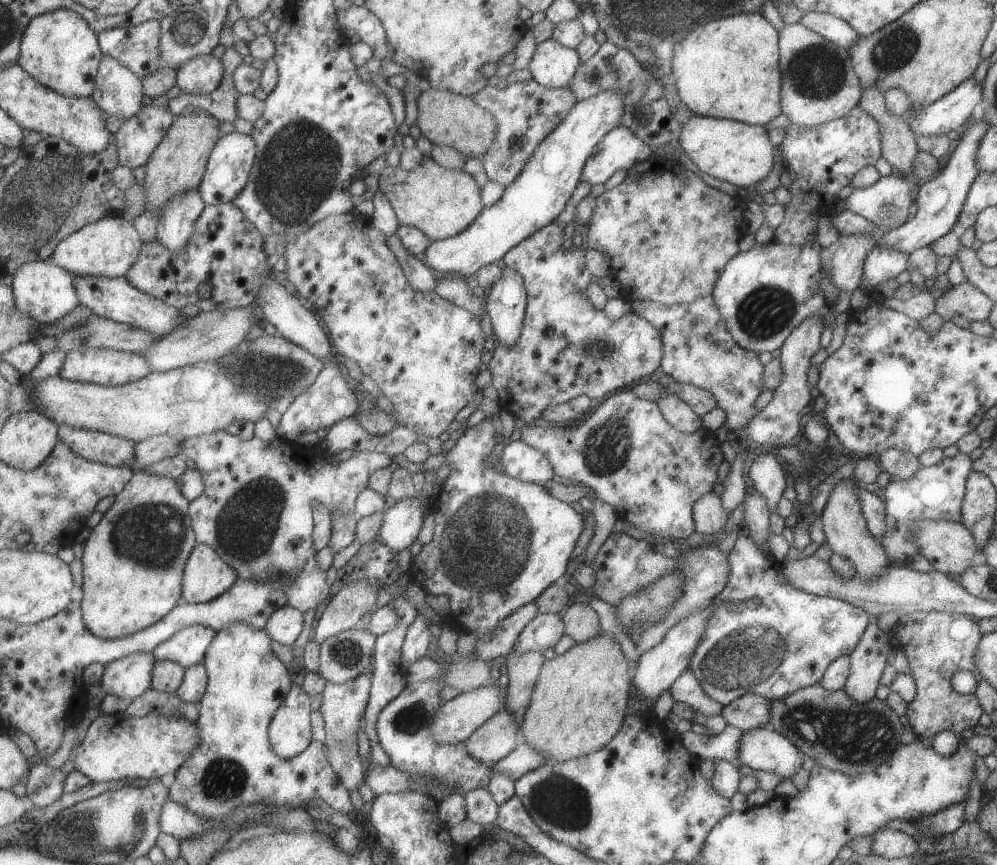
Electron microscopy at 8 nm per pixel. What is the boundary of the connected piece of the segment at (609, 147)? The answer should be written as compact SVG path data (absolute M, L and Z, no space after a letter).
M625 126L607 132L587 158L581 172L581 181L589 186L605 184L617 170L627 171L633 164L646 160L653 150L633 136Z

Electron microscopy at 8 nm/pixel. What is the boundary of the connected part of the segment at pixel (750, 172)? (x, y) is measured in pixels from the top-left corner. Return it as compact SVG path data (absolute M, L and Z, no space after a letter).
M692 115L687 122L681 124L677 142L701 174L705 173L743 189L766 179L772 170L774 147L764 126Z

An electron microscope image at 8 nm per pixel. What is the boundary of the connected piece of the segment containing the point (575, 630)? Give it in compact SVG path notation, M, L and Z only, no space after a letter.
M577 601L561 614L565 635L569 636L576 644L587 642L600 633L597 613L588 603Z

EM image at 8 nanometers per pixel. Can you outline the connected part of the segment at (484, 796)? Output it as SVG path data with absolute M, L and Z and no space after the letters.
M479 788L464 796L468 818L476 824L487 826L499 819L500 805L489 789Z

